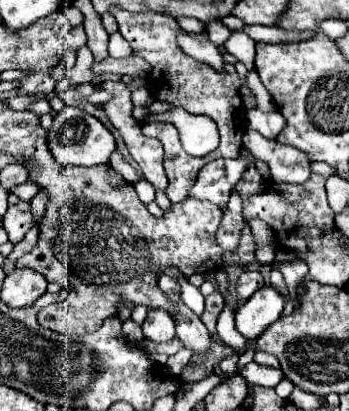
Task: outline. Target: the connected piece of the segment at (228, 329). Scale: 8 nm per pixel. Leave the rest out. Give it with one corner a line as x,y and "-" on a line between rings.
229,305
223,307
223,311
219,313
219,319
217,319
217,333
221,335
221,339
227,343
227,345
233,345
237,349
245,349
247,341
239,337
239,333
235,331
235,321
233,321
233,309

